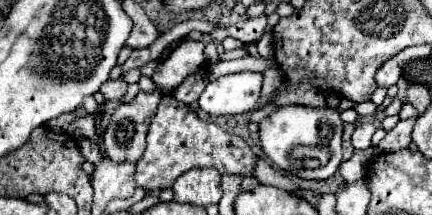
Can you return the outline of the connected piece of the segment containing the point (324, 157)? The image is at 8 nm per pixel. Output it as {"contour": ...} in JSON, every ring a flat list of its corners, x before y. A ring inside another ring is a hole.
{"contour":[[281,106,259,122,259,142,267,158,277,164,281,170,287,170,299,178,309,180,325,180,331,178,341,164,341,134,343,120,335,108,313,108,313,106],[293,148,321,148,321,152,313,152,307,158,293,158]]}

